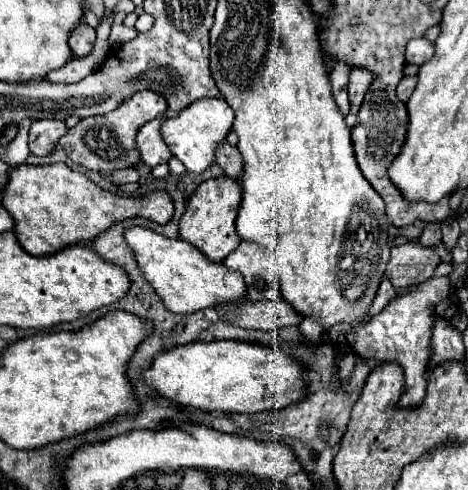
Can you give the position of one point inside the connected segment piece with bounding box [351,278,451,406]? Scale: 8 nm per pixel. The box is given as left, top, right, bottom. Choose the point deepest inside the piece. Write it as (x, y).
(402, 330)

